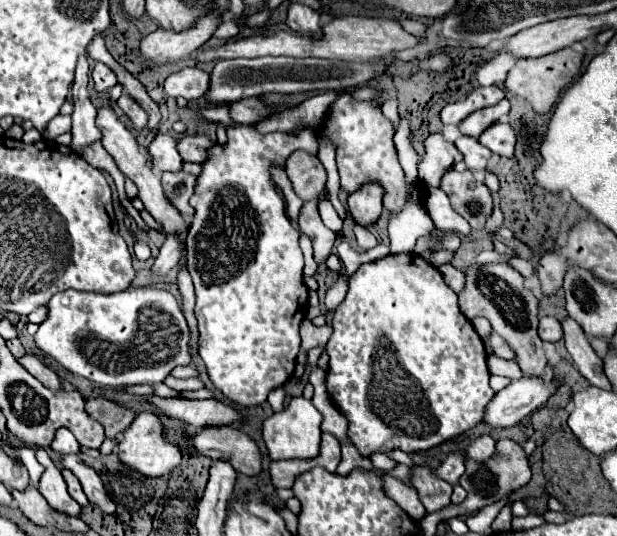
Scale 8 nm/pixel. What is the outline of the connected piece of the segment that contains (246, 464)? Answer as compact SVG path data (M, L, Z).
M203 428L191 442L201 454L213 460L227 460L237 472L247 476L257 476L263 470L259 446L237 428Z

